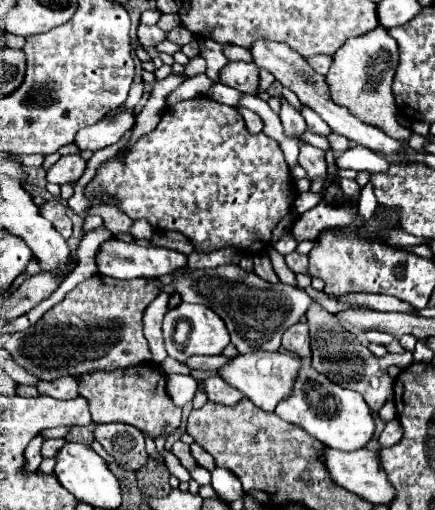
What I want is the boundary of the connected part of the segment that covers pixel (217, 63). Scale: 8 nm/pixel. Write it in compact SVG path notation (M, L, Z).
M204 39L204 41L200 41L200 55L202 55L202 57L206 59L206 63L208 63L206 75L208 75L214 83L218 83L218 73L220 73L220 69L228 63L222 45L220 45L220 43L214 43L212 39Z

